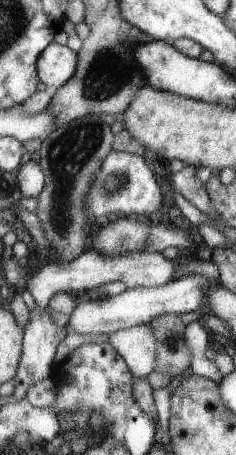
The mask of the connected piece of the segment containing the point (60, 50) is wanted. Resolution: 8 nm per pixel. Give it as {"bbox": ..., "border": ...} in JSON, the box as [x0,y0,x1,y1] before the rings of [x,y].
{"bbox":[37,42,76,90],"border":[[[56,42],[48,45],[37,61],[38,77],[53,90],[66,84],[76,69],[76,52]]]}

